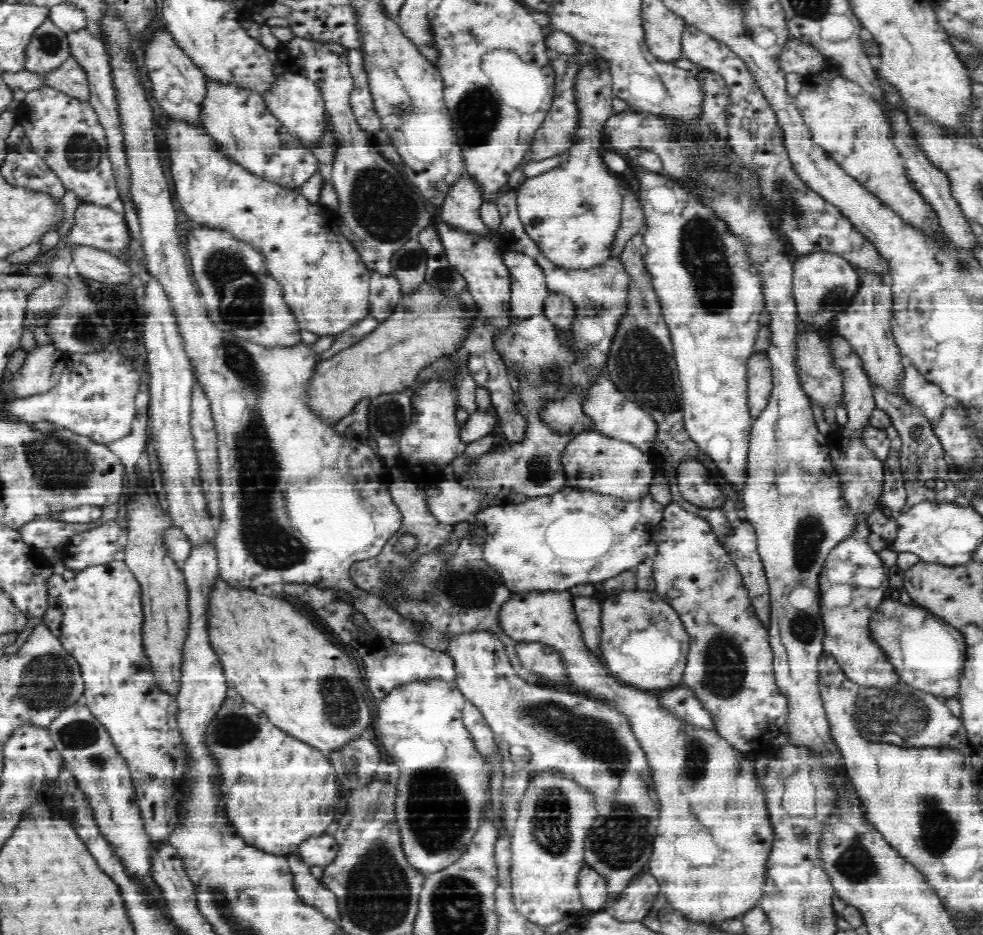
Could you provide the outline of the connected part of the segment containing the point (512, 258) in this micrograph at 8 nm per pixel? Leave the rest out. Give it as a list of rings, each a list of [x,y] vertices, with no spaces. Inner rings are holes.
[[[505,250],[502,255],[512,274],[511,316],[526,318],[541,314],[546,298],[552,292],[548,289],[544,270],[535,258],[520,251]]]

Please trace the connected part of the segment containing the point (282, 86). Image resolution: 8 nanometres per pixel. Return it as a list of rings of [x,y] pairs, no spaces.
[[[289,72],[284,74],[280,84],[271,93],[263,96],[264,102],[276,120],[280,121],[282,128],[303,145],[304,149],[313,152],[330,131],[331,122],[326,112],[324,99],[318,87],[310,79]]]

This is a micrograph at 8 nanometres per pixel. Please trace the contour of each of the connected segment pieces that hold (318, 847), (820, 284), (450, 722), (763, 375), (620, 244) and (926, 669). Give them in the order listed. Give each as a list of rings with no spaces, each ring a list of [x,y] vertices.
[[[322,833],[318,836],[307,838],[300,845],[298,854],[310,866],[324,868],[334,862],[339,850],[340,843],[336,840],[335,835],[330,836],[330,834]]]
[[[818,250],[793,261],[793,292],[797,307],[797,318],[804,324],[832,330],[836,315],[854,302],[862,286],[862,270],[830,250]]]
[[[428,679],[396,687],[377,703],[377,729],[382,735],[382,748],[400,769],[395,810],[401,843],[413,868],[426,874],[442,870],[462,857],[484,826],[484,820],[489,820],[491,768],[464,724],[465,702],[455,680]]]
[[[754,352],[747,362],[747,404],[753,420],[768,405],[772,388],[772,363],[766,353]]]
[[[626,191],[625,197],[623,198],[621,225],[618,227],[616,234],[614,234],[614,240],[612,240],[610,246],[608,246],[608,256],[618,257],[621,254],[628,238],[630,238],[632,234],[636,234],[636,230],[640,228],[640,224],[644,223],[642,214],[643,212],[639,201],[629,196]]]
[[[889,595],[872,615],[870,626],[875,642],[887,652],[902,683],[936,698],[956,698],[967,661],[965,636],[961,632],[928,609],[904,604]]]

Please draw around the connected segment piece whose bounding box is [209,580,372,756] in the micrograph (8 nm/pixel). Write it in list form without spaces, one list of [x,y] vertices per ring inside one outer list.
[[[218,580],[210,604],[210,638],[219,654],[232,694],[260,708],[268,720],[312,749],[325,755],[348,748],[372,724],[372,708],[362,698],[363,672],[356,672],[350,658],[334,646],[292,604],[254,592],[240,592]]]

